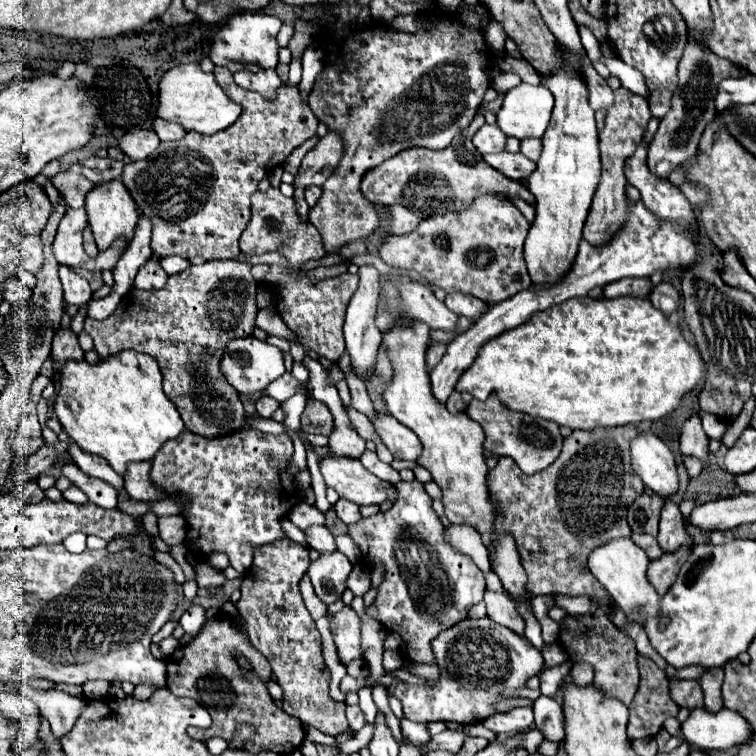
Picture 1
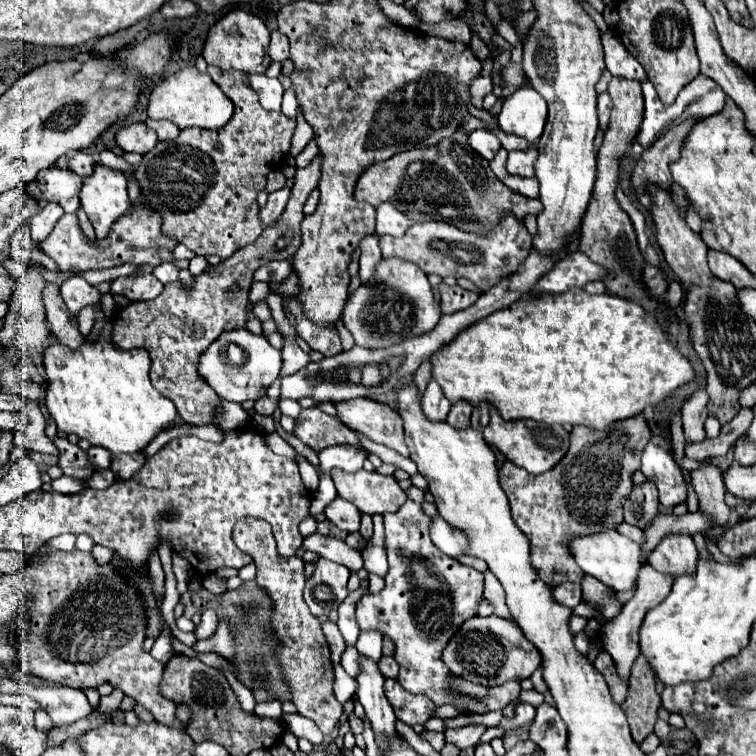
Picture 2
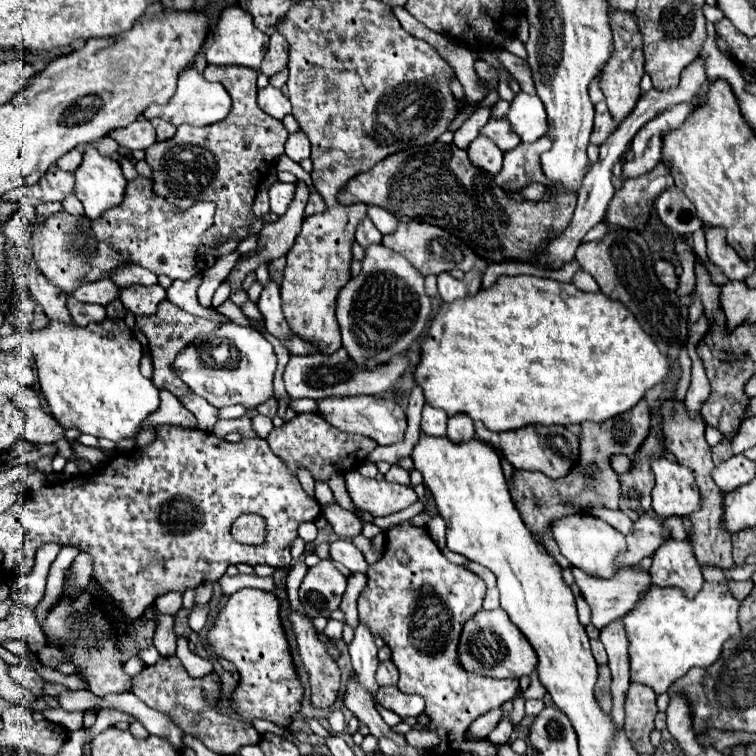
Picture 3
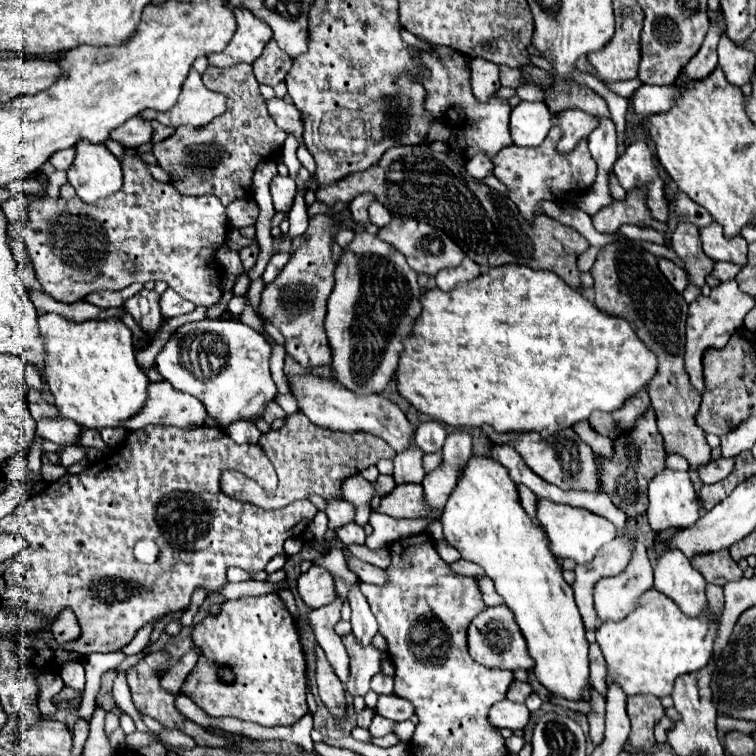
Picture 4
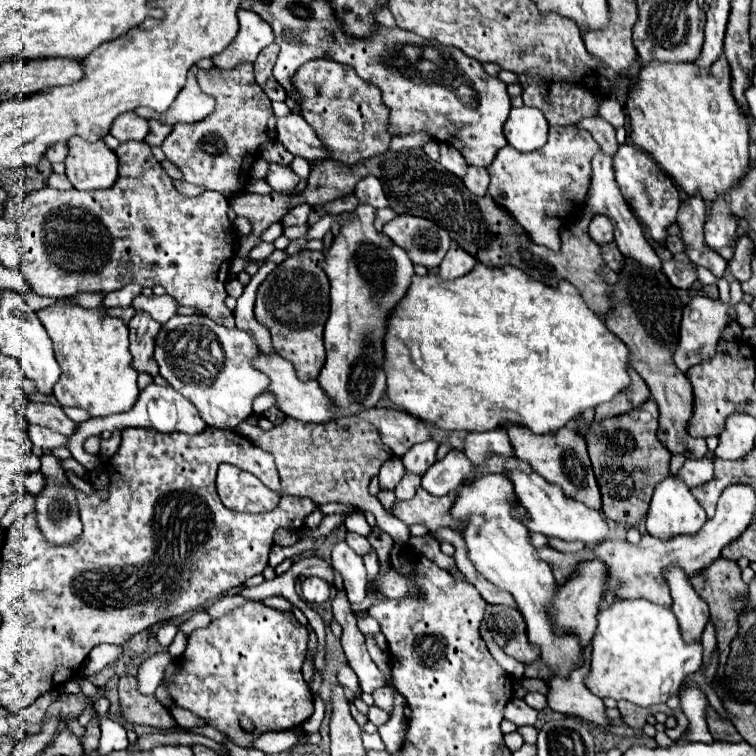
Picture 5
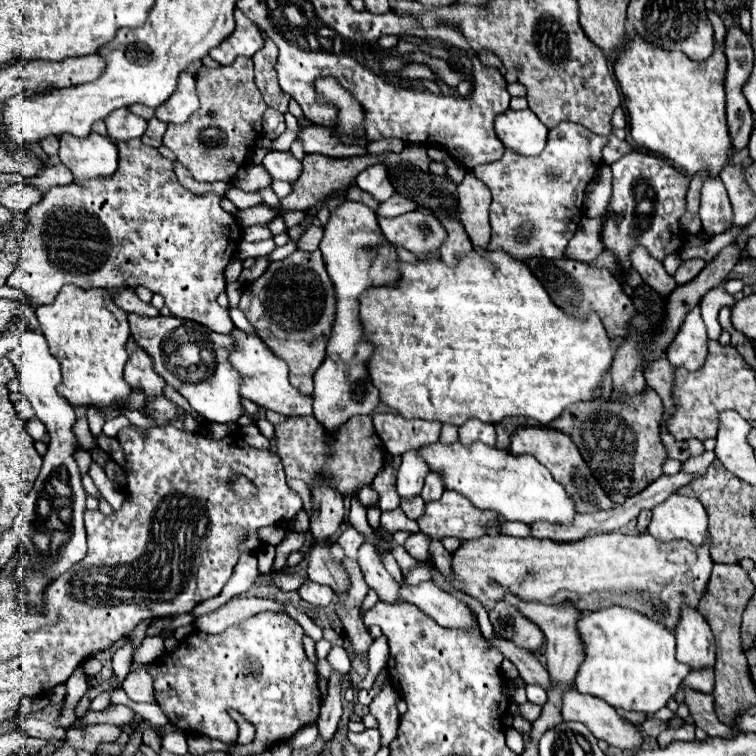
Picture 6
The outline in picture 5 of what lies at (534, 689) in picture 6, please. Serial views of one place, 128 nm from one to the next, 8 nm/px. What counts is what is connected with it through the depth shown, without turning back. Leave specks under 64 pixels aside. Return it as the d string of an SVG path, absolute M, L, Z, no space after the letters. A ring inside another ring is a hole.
M528 692L528 694L524 696L524 700L526 700L528 706L532 706L532 708L536 708L536 710L546 708L546 696L540 694L540 692Z

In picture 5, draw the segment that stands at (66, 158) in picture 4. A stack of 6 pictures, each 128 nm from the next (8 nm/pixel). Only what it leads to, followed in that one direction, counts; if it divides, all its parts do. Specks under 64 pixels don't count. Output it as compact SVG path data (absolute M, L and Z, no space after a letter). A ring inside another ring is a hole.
M60 142L52 144L52 146L46 150L46 158L48 158L52 164L54 164L54 162L64 162L66 154L68 154L68 148L66 148L66 144L60 144Z

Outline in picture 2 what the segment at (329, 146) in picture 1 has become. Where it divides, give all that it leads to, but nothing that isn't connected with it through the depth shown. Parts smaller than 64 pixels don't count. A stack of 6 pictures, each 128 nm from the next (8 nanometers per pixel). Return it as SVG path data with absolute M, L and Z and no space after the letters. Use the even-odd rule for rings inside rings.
M316 156L314 162L306 168L296 170L296 184L292 186L292 194L288 200L286 210L282 216L268 226L256 242L240 248L230 258L220 262L216 268L206 268L202 274L194 276L192 296L188 296L180 282L172 282L164 286L164 292L148 302L132 302L130 306L122 308L114 316L114 342L124 348L146 348L152 358L150 380L158 392L170 398L180 414L180 418L194 426L212 424L214 408L218 406L220 398L208 384L196 376L196 360L216 336L224 330L244 328L246 312L250 308L248 292L252 284L254 272L272 260L288 260L294 256L296 248L300 246L300 222L304 218L302 208L306 204L308 194L320 182L320 158Z

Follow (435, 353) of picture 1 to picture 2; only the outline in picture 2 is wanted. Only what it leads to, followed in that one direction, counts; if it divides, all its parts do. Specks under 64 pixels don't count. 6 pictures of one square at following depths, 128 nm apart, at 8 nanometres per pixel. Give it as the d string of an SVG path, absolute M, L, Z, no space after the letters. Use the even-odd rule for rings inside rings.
M424 362L424 364L420 364L420 368L416 370L414 380L412 380L412 384L416 386L416 390L418 390L420 396L424 394L424 390L426 390L426 386L428 386L430 380L432 380L432 374L430 374L430 362Z

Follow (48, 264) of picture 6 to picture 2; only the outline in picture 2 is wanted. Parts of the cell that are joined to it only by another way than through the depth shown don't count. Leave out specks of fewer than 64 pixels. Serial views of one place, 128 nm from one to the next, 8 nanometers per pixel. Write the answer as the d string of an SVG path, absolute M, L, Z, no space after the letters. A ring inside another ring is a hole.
M140 196L138 206L130 206L130 210L112 224L106 238L90 242L82 234L76 214L64 214L56 222L56 226L48 234L48 238L44 242L40 242L40 250L56 262L60 272L76 272L76 274L86 272L90 268L112 268L112 266L118 266L124 262L132 262L132 264L140 264L140 266L142 264L158 266L162 262L172 262L178 266L178 270L188 268L188 260L176 260L172 254L178 242L174 238L168 238L168 236L164 238L160 228L162 228L162 218L156 212L152 212L146 198ZM132 256L136 260L132 260Z

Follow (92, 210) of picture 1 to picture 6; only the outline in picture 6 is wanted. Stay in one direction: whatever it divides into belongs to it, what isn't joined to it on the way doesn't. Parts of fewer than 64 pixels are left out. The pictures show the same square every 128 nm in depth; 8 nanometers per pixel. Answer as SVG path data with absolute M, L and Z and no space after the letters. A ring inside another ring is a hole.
M90 132L86 138L60 136L58 156L76 180L110 176L118 168L118 148L110 138Z

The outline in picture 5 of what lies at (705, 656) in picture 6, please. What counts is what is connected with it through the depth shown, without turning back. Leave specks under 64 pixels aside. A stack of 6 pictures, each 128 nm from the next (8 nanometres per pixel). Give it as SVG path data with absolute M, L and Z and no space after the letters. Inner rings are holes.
M672 566L664 570L664 576L674 598L672 612L680 622L682 638L686 642L694 642L694 640L700 642L700 636L710 620L708 606L704 604L704 600L700 600L700 596L696 596L684 570L680 570L678 566Z

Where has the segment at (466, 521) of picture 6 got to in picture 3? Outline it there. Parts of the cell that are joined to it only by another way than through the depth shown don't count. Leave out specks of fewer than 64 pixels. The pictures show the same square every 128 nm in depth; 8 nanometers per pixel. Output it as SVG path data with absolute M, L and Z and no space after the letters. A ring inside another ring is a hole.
M346 472L344 478L352 502L360 510L366 510L374 516L388 516L418 502L418 494L412 490L412 486L364 478L358 472Z

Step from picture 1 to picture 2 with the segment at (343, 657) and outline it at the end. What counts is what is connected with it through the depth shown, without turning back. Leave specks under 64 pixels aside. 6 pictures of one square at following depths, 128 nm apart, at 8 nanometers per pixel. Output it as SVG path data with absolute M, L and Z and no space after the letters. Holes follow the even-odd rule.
M358 588L356 592L348 594L346 600L338 608L338 628L346 640L346 644L356 644L360 628L356 622L356 602L364 596L364 590Z

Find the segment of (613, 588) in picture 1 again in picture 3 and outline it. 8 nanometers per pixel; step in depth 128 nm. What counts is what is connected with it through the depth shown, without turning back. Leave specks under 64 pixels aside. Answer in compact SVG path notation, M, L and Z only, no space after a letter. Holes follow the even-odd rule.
M572 514L560 520L554 520L552 534L554 534L554 540L562 556L566 556L572 566L588 572L590 576L598 576L598 578L608 578L616 574L618 566L614 558L626 548L626 540L624 540L624 534L616 532L608 522L596 516L588 516L588 514Z

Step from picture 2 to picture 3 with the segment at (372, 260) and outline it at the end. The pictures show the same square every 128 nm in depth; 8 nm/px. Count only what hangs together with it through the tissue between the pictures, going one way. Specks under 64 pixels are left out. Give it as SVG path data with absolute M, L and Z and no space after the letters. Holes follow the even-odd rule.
M368 216L356 228L356 242L362 248L366 248L368 244L380 244L382 242L382 234L378 232L378 228L372 224L372 220Z

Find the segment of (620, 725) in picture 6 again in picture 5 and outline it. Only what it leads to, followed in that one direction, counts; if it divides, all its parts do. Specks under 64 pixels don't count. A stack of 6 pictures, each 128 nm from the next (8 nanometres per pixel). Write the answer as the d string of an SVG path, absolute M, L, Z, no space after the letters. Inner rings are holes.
M590 644L584 651L584 666L576 672L572 670L572 674L568 678L562 678L556 674L550 678L544 678L544 682L548 686L548 706L560 714L580 716L588 722L608 728L610 718L606 716L604 702L584 686L584 676L590 669L591 652Z

